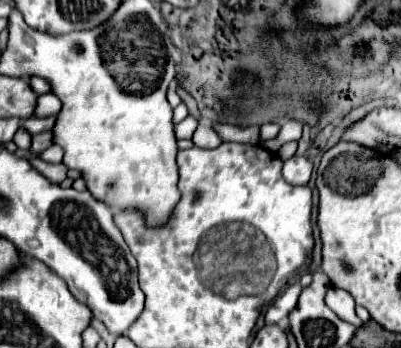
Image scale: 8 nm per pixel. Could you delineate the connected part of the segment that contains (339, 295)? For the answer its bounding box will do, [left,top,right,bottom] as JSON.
[326,287,362,327]

